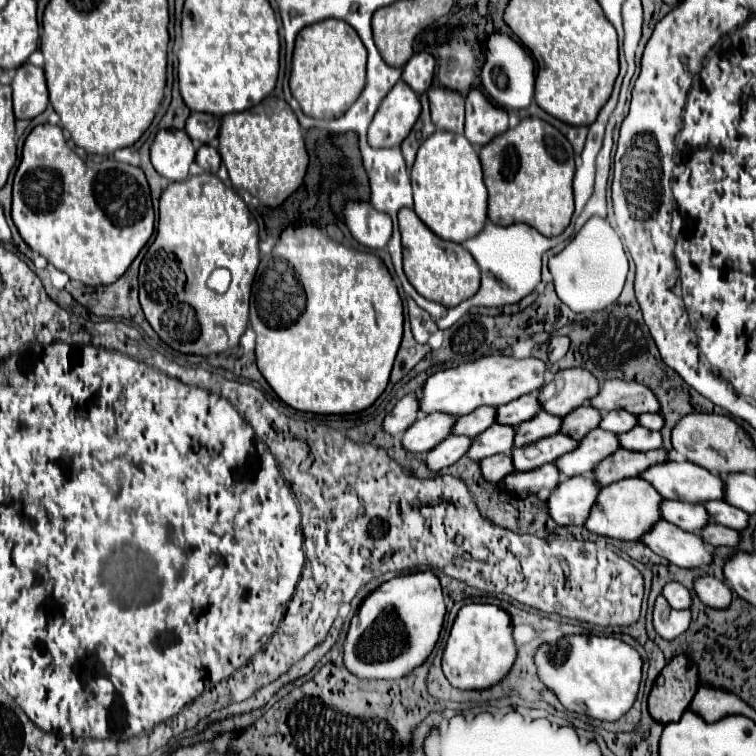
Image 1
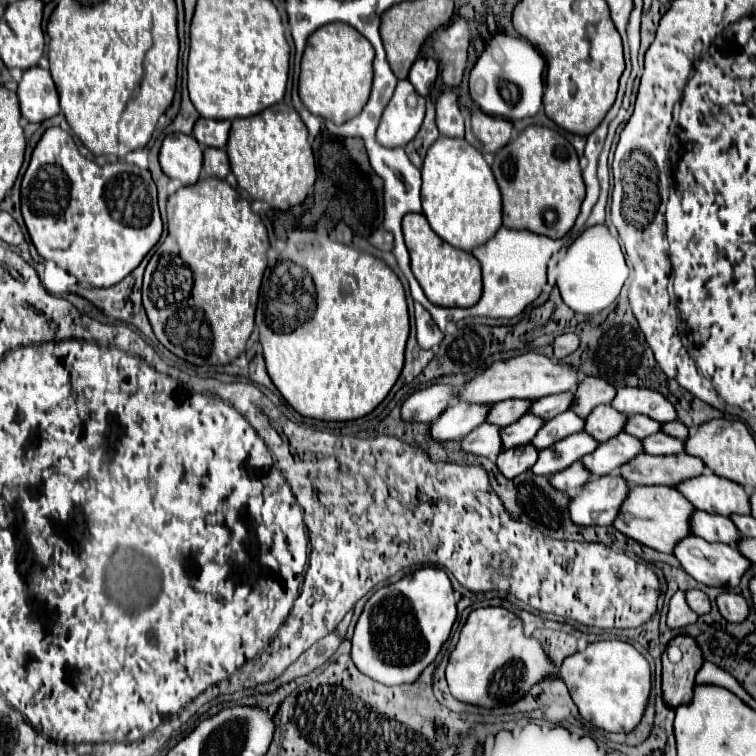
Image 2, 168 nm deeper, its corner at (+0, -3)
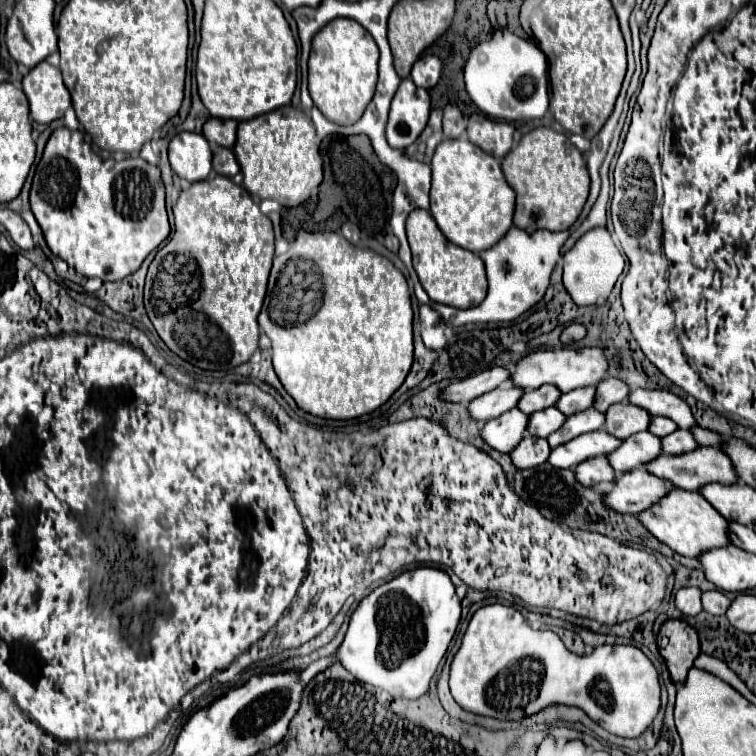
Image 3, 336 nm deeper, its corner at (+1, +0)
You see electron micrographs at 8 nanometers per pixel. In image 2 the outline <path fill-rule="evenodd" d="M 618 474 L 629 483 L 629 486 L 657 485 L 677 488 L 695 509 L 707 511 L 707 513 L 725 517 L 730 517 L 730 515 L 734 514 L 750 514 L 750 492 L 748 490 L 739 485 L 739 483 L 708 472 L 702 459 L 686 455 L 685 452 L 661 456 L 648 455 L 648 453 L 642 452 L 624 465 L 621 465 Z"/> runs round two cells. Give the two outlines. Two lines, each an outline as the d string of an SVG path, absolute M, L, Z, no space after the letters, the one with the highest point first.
M642 452L621 465L618 470L619 476L629 486L657 485L671 488L706 472L702 459L686 455L685 452L661 456Z
M706 472L676 485L677 490L695 509L730 517L750 514L748 490L739 483Z

